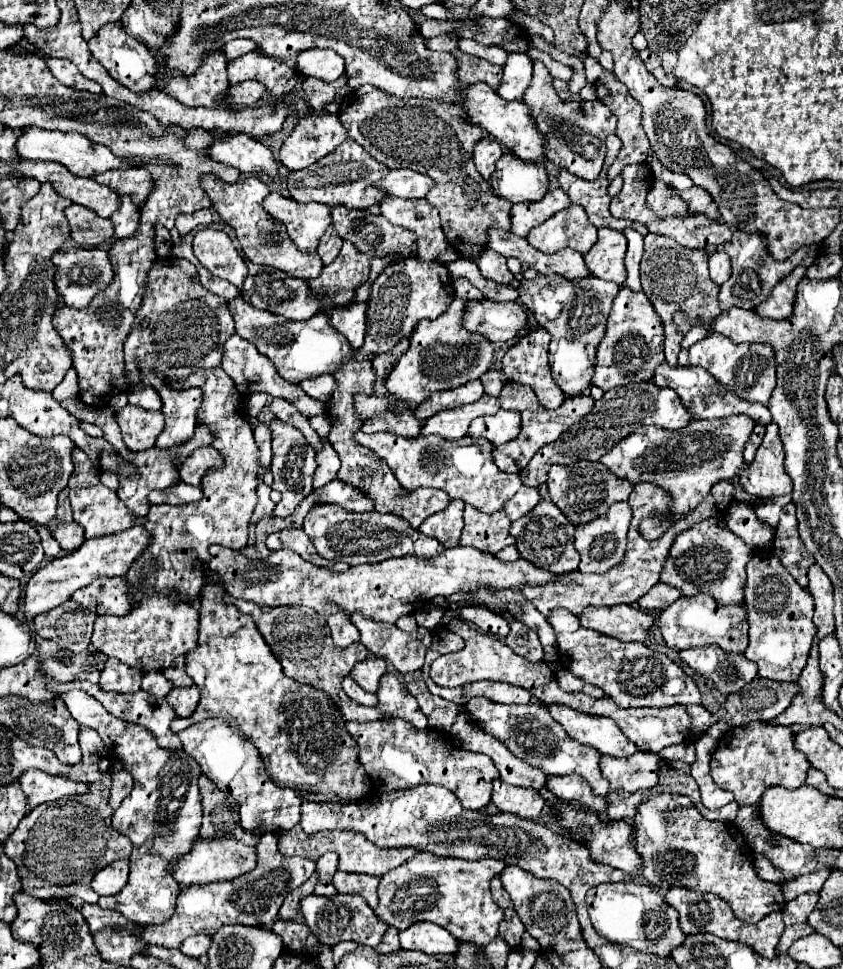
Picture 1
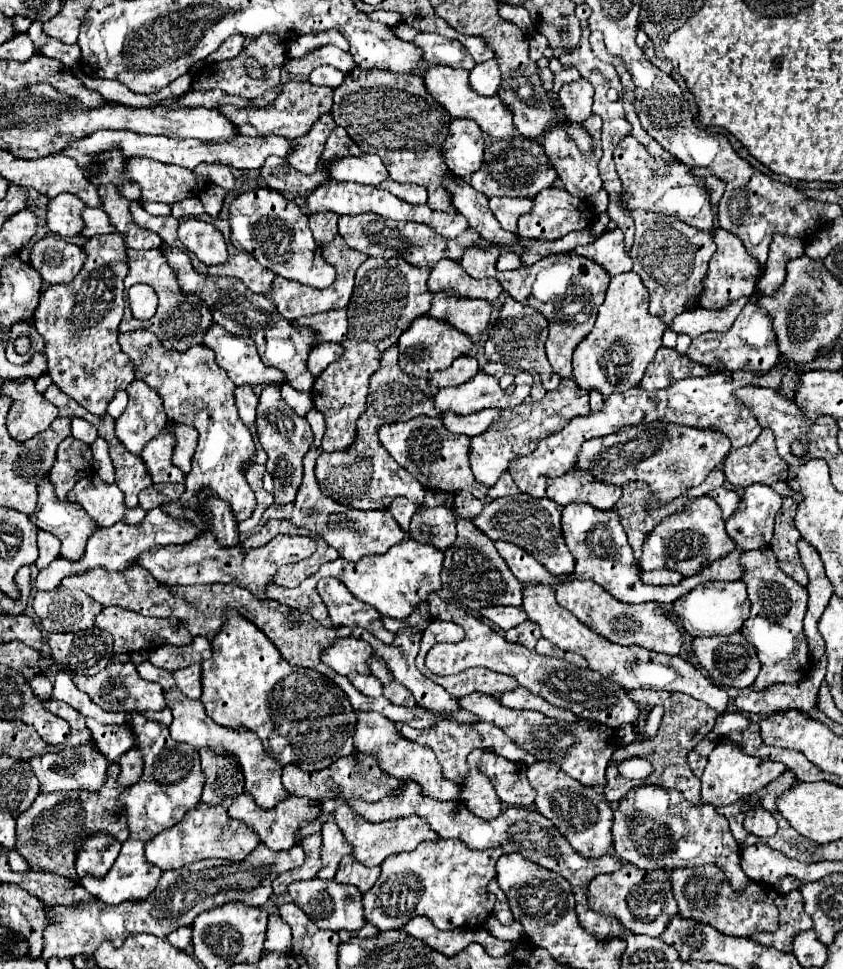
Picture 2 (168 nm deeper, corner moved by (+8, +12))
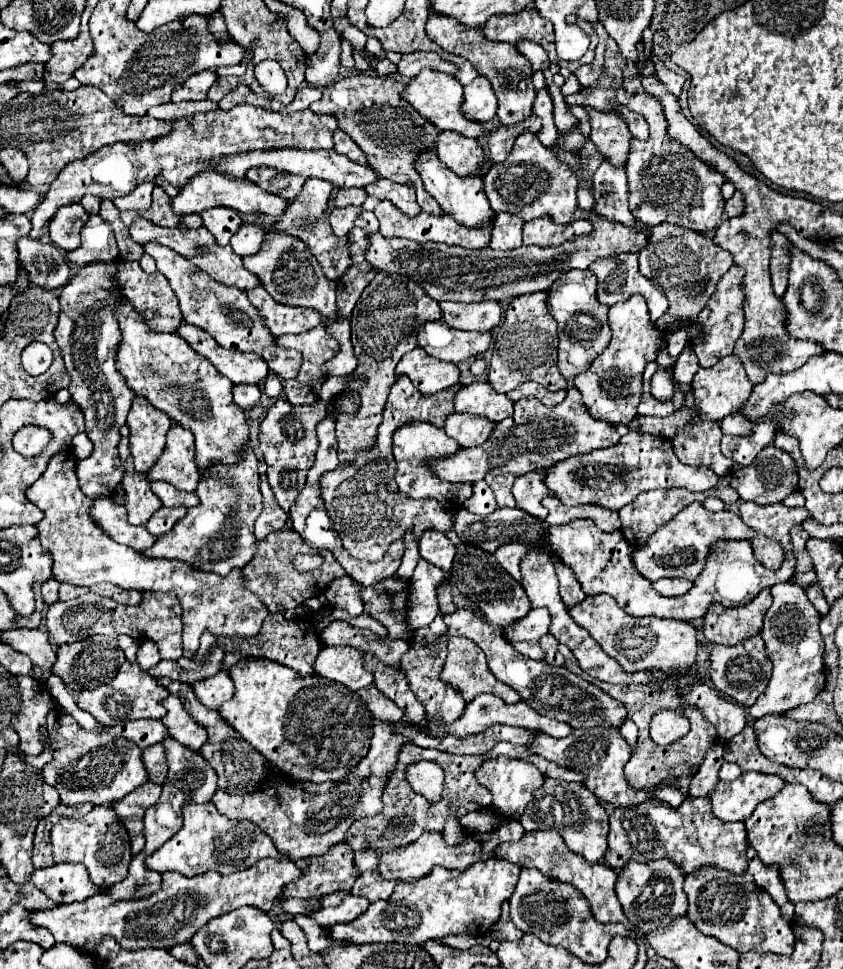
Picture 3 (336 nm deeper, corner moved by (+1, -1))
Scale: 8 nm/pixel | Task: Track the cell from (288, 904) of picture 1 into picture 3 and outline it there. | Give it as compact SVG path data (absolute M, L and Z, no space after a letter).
M346 843L332 845L324 855L298 859L296 865L302 869L302 879L288 883L284 899L314 899L334 891L350 891L356 877L352 851Z

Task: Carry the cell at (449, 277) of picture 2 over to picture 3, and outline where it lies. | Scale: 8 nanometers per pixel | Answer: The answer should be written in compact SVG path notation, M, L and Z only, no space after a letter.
M442 301L442 319L454 327L464 331L490 331L500 323L502 309L498 301L480 301L480 303L454 303Z

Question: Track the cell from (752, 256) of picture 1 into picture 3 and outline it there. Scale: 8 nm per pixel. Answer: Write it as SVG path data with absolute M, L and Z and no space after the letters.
M732 265L718 281L716 291L708 299L706 307L698 315L698 323L704 329L702 339L694 339L692 347L694 353L698 355L700 367L712 367L716 365L722 357L732 355L734 343L740 339L742 329L744 329L744 289L742 289L742 279L744 279L744 269L738 265Z

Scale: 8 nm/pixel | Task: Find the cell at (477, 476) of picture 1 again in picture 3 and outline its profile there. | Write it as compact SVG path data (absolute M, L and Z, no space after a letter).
M412 423L404 425L398 431L394 431L394 441L392 441L392 453L396 461L396 483L398 489L414 499L436 499L446 507L448 511L454 511L454 507L464 505L472 497L472 483L448 483L434 475L434 471L428 467L430 459L440 459L454 455L458 451L458 443L450 439L442 429L430 425L430 423Z

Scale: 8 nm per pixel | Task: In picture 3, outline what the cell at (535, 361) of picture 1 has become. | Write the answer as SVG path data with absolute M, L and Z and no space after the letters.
M546 291L512 299L506 311L506 319L496 331L492 361L488 369L490 385L498 393L508 393L524 381L536 381L544 385L548 391L566 389L566 381L562 379L556 367L556 349L558 349L556 321L548 315Z

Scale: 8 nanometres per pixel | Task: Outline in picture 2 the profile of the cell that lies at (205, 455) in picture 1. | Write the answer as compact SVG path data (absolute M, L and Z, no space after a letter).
M173 424L173 434L175 434L175 448L173 448L173 458L171 462L187 474L191 470L191 458L193 450L197 446L197 430L185 424Z

